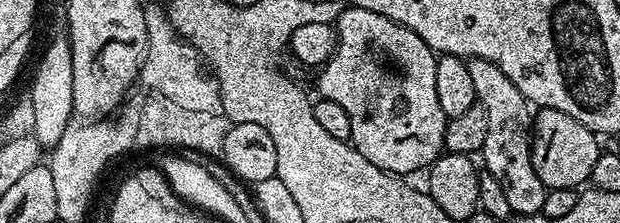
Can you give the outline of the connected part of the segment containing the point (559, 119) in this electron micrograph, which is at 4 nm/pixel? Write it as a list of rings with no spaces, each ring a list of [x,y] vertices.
[[[547,106],[541,107],[532,118],[530,159],[536,168],[536,176],[540,176],[547,190],[573,190],[589,183],[590,173],[592,168],[596,168],[599,156],[596,142],[597,136],[594,131],[580,124],[580,120],[572,120],[568,112],[560,112]]]

